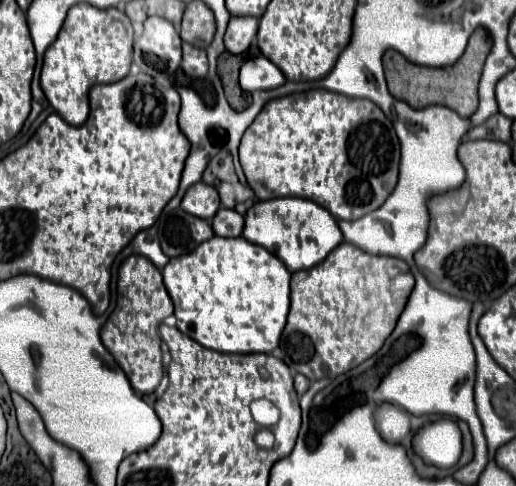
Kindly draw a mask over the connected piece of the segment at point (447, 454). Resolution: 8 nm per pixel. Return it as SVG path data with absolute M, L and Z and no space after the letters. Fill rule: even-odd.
M454 420L430 422L416 430L412 438L412 450L426 464L450 468L462 454L462 432Z

